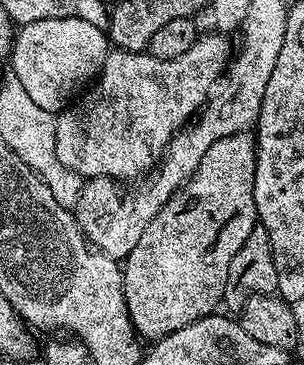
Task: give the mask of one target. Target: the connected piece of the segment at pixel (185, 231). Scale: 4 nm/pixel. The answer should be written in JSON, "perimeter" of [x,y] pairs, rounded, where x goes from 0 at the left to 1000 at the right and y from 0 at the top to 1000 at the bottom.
{"perimeter":[[[789,359],[694,395],[648,466],[569,526],[556,553],[493,603],[441,685],[405,712],[408,822],[434,893],[464,929],[559,921],[559,910],[638,888],[727,836],[757,712],[770,712],[783,679],[809,668],[809,647],[849,614],[836,559],[839,458],[839,364]]]}

